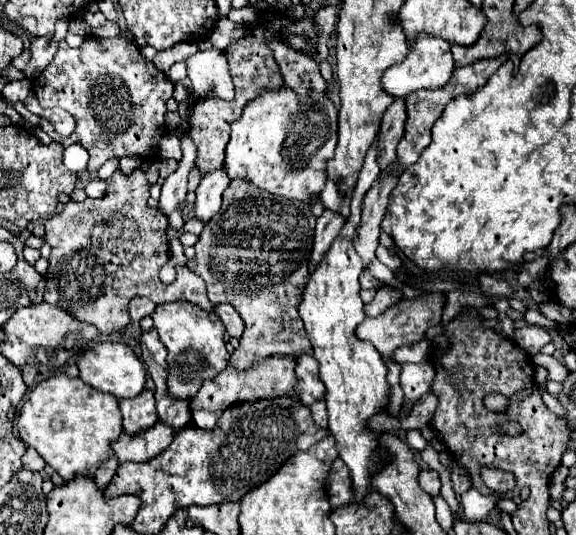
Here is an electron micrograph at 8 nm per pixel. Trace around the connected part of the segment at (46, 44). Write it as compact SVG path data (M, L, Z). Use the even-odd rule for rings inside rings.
M59 21L57 23L57 31L53 35L53 39L45 39L45 37L35 37L29 45L29 51L31 51L31 59L23 71L23 75L27 79L33 79L37 77L53 59L55 51L57 51L57 45L65 39L67 35L67 25L69 21Z

